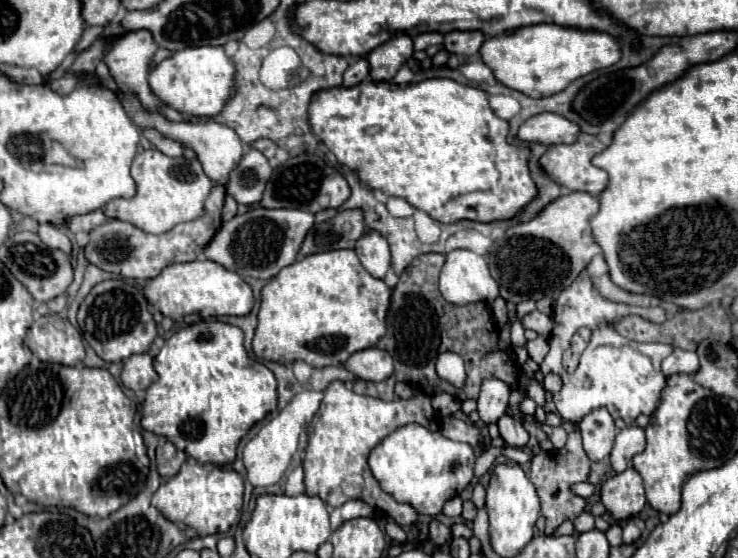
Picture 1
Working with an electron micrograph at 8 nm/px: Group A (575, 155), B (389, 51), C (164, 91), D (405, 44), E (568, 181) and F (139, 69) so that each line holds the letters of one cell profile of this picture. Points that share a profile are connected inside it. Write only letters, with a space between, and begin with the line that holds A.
A E
B D
C
F

